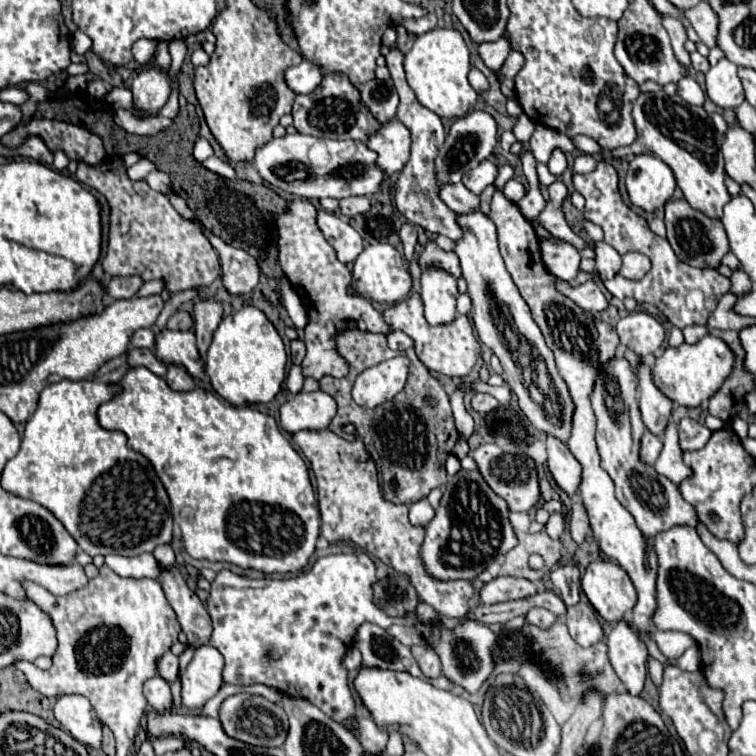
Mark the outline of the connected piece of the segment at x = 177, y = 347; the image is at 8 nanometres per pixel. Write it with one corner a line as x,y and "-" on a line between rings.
159,331
157,333
157,357
167,363
183,365
195,379
205,377
205,367
201,367
201,357
195,345
195,333
191,331

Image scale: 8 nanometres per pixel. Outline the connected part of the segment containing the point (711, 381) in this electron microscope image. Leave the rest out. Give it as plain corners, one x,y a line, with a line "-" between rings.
705,335
695,345
679,345
667,347
665,353
653,365
653,381
655,385
675,403
683,407
699,407
703,401
711,399
723,385
723,381
731,375
735,363
735,355
723,339
713,335

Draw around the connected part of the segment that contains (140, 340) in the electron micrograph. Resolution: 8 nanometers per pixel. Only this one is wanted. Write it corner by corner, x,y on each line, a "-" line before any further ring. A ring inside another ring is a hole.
139,329
133,339
131,339
133,347
147,347
153,349
155,347
155,331
153,329

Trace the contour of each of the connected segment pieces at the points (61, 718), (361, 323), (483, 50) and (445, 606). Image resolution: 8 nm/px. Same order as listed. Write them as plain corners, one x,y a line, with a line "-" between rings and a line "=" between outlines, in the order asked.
63,695
53,707
53,715
59,721
61,729
71,733
73,739
79,743
101,749
101,723
87,701
81,695
=
297,199
297,201
291,201
289,203
291,209
283,215
277,217
277,231
279,231
279,265
285,273
285,277
289,279
289,283
293,285
293,289
297,291
297,295
301,297
303,305
307,307
309,311
309,323
305,327
305,347
307,347
307,355
301,363
301,369
303,369
303,375
305,377
315,377
315,379
321,379
323,375
333,375
333,377
345,377
347,375
347,361
343,361
343,357
339,357
335,353
335,333
343,331
343,329
363,329
363,331
373,331
373,333
385,333
387,339
389,339
389,349
393,351
407,351
409,348
414,347
414,342
405,333
401,331
395,331
391,333
387,329
387,323
383,321
381,313
375,311
375,307
371,305
369,299
361,297
359,293
351,291
351,271
347,265
343,265
337,257
335,257
335,249
327,243
327,239
323,237
321,229
317,227
317,209
313,203
305,201
305,199
=
499,39
495,43
481,43
477,47
477,51
479,51
479,57
483,59
483,63
491,71
499,73
501,67
503,67
503,63
505,63
505,59
507,59
507,55
509,55
509,51
511,51
511,47
509,47
507,39
=
299,431
293,441
307,457
311,471
315,475
319,491
321,509
321,535
329,541
353,541
361,549
379,557
385,565
393,567
397,573
409,577
417,595
433,605
439,615
459,619
469,615
469,599
473,597
473,587
467,581
431,581
419,565
419,545
423,543
425,529
413,527
407,517
407,505
391,505
383,499
377,479
375,463
363,449
361,441
345,441
333,431

